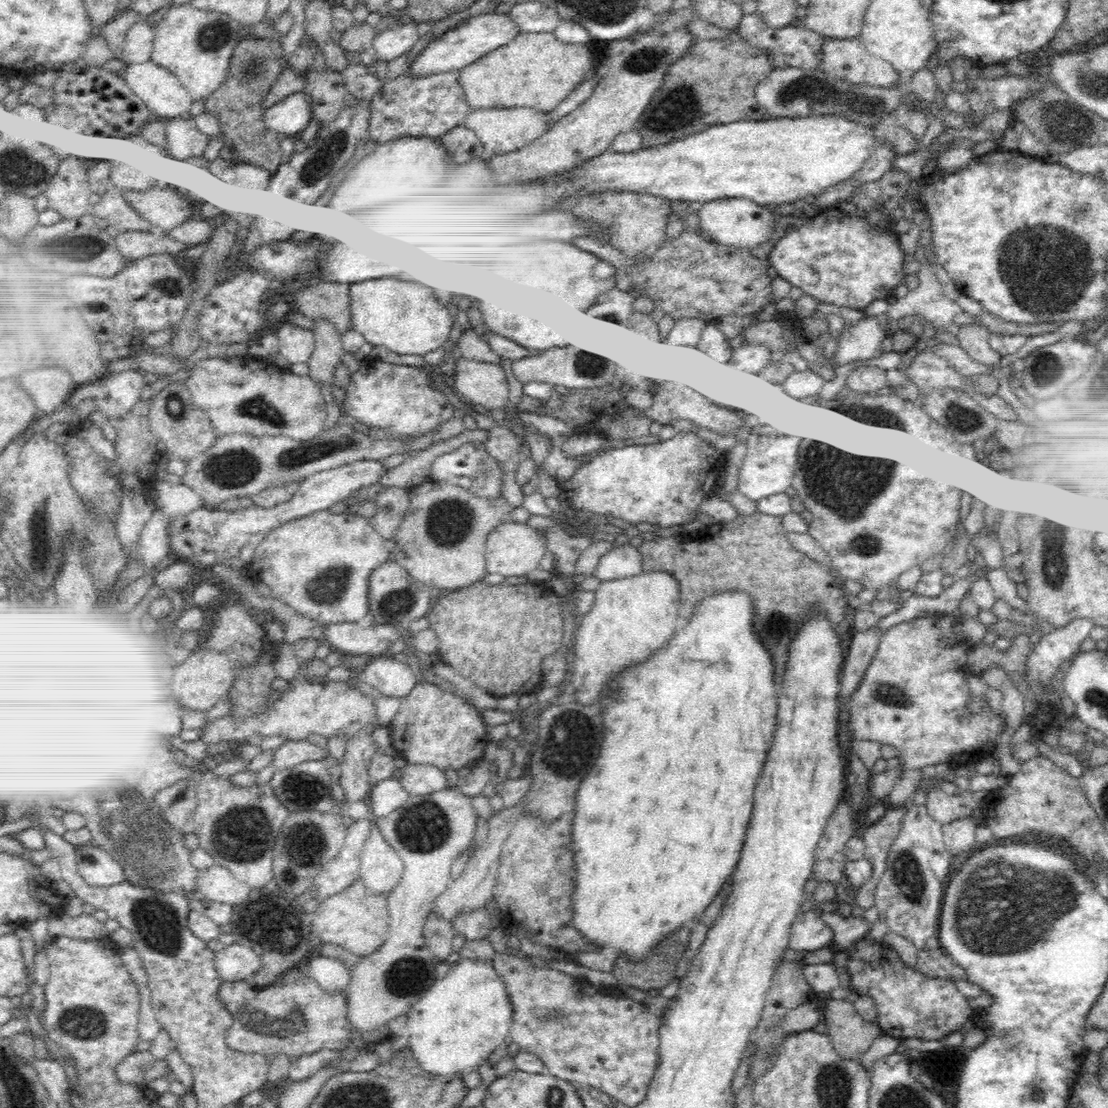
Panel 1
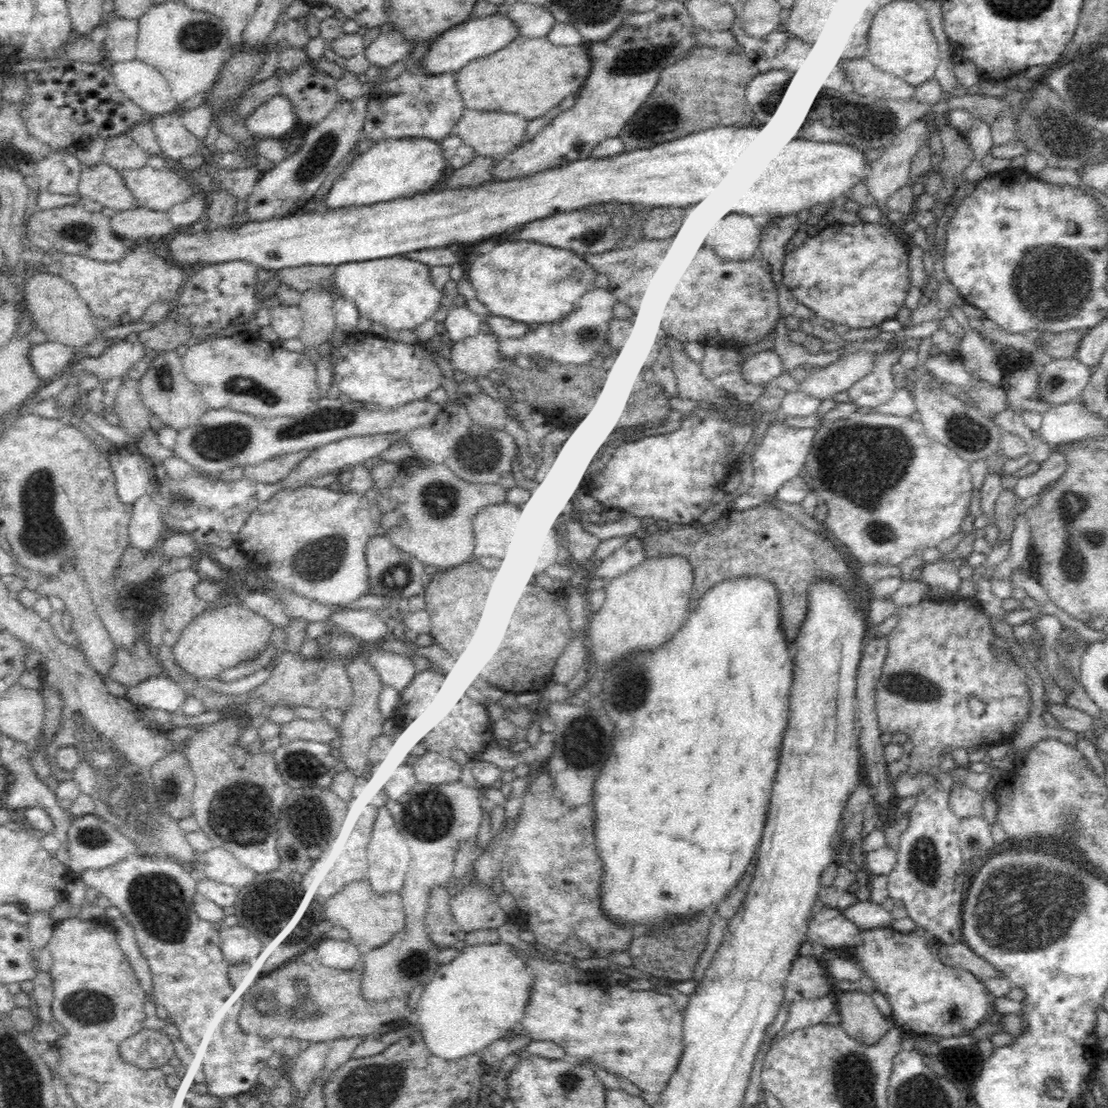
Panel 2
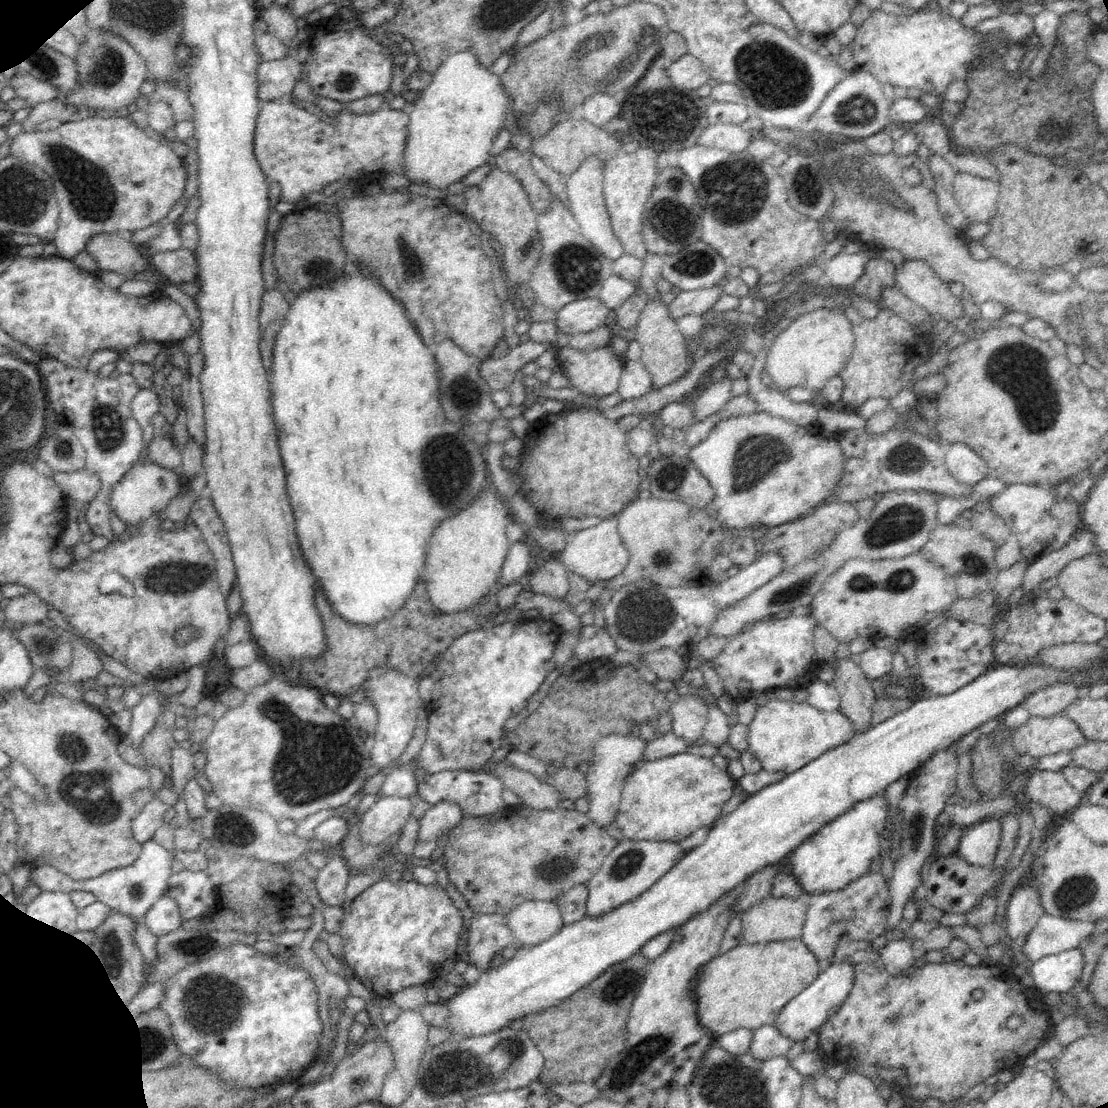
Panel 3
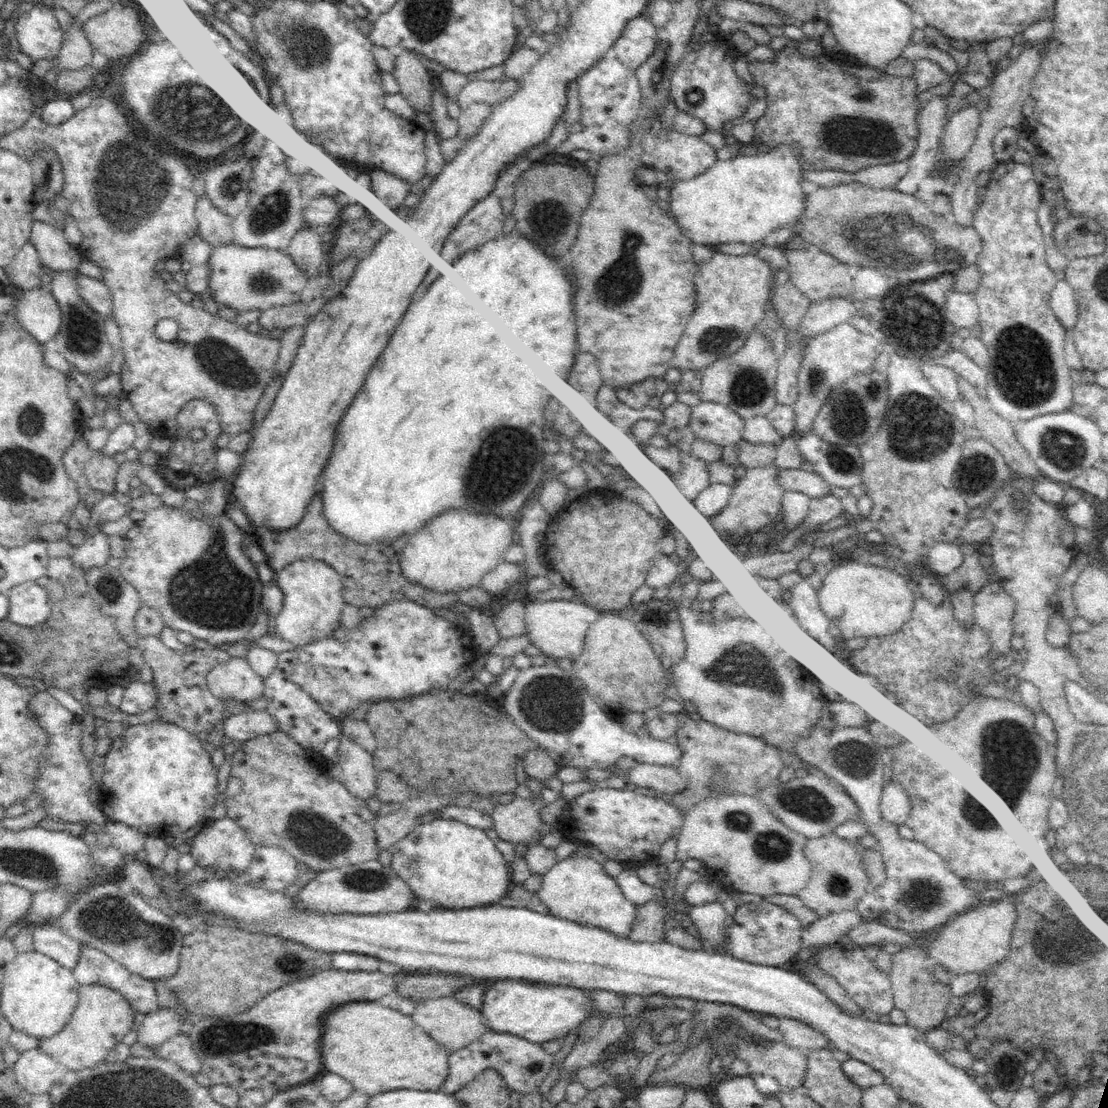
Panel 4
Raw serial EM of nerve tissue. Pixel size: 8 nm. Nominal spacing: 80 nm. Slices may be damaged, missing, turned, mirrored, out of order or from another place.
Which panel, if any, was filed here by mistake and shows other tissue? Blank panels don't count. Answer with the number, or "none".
none

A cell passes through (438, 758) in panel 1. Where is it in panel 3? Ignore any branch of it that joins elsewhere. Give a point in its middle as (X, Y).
(597, 372)

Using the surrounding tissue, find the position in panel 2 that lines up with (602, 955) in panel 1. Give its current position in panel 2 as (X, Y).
(619, 947)

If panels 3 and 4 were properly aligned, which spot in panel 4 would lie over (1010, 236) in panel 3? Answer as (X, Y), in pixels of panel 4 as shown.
(1094, 645)

